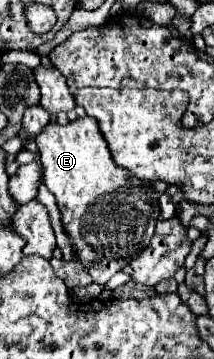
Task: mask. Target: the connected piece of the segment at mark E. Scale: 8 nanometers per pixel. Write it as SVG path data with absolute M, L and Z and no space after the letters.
M80 117L76 121L70 121L64 127L58 123L54 123L54 125L50 123L36 137L36 145L40 149L44 185L56 197L64 231L72 239L78 261L92 275L94 283L108 283L108 279L114 273L118 273L122 267L126 267L136 255L140 255L140 251L144 251L144 247L148 247L148 243L154 235L156 219L160 217L160 207L154 199L154 197L160 197L158 191L148 181L144 183L136 177L130 177L126 169L120 169L112 161L106 141L98 129L98 123L92 117Z

